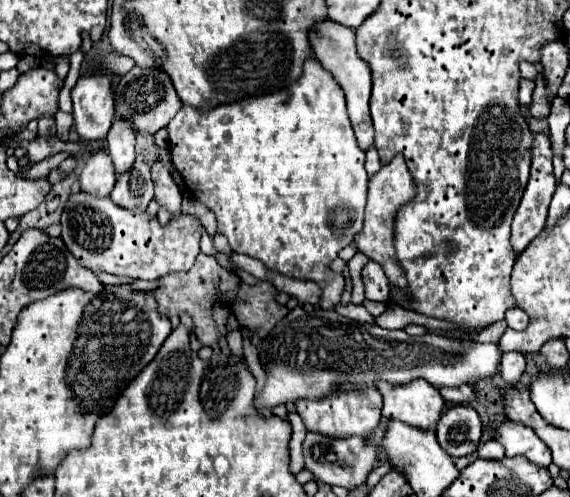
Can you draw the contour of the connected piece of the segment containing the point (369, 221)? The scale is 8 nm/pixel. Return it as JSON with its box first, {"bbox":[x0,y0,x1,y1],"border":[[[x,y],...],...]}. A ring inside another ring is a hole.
{"bbox":[356,154,416,292],"border":[[[398,154],[390,164],[382,166],[382,170],[374,178],[370,178],[364,230],[356,236],[358,250],[362,254],[366,254],[370,260],[382,264],[390,284],[394,288],[398,288],[400,292],[408,292],[408,280],[402,272],[402,266],[398,264],[396,254],[394,254],[394,220],[396,220],[396,214],[398,214],[398,208],[402,208],[402,204],[408,204],[410,200],[414,200],[414,192],[416,192],[414,180],[412,180],[412,176],[406,168],[404,158]]]}

